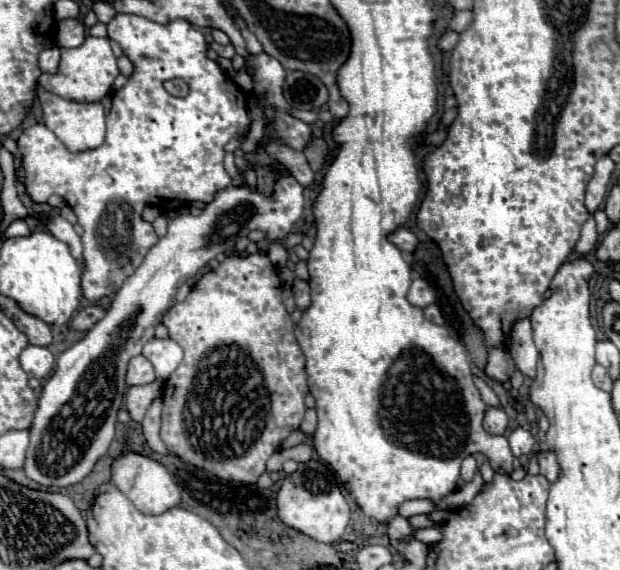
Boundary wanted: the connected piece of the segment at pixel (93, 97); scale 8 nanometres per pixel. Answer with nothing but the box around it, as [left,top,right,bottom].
[40,36,120,102]

